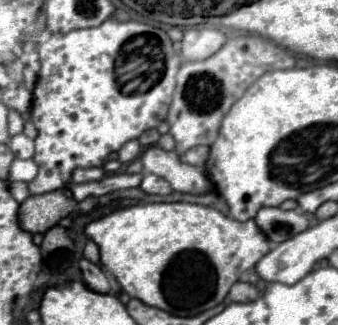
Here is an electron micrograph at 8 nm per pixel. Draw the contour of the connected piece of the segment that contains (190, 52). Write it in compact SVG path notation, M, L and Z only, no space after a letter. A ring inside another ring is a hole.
M194 27L184 33L182 39L182 57L186 61L200 61L214 55L224 43L228 35L216 27Z

